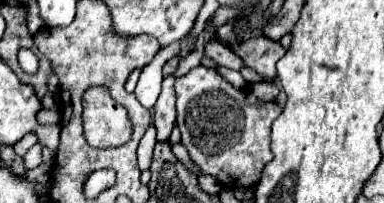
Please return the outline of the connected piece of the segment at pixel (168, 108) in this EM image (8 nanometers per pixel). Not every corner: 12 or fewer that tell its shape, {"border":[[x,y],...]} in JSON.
{"border":[[174,76],[162,82],[154,106],[156,140],[168,142],[176,120]]}

